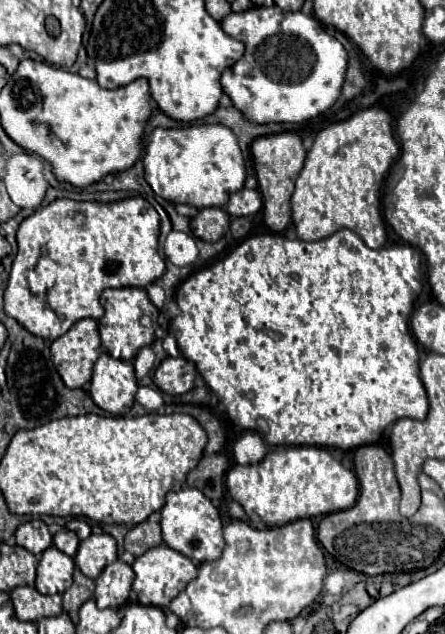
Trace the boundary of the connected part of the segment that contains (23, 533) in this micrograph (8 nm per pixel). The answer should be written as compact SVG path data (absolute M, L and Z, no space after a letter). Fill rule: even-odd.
M32 520L18 526L16 542L34 556L40 556L46 548L52 546L52 534L48 532L48 526L42 520Z

